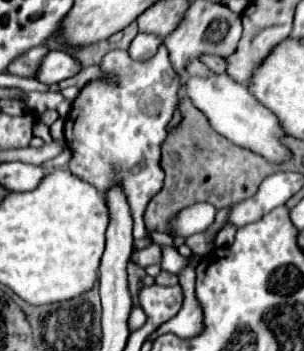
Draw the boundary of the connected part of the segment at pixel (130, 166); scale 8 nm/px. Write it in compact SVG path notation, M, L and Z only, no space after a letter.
M165 45L149 61L135 61L127 51L109 51L99 67L101 73L115 77L115 81L95 79L73 101L65 119L65 139L73 153L69 169L99 191L121 179L135 221L133 237L151 239L143 223L143 211L163 185L163 169L159 167L161 143L167 137L167 125L177 107L181 77L173 69Z

